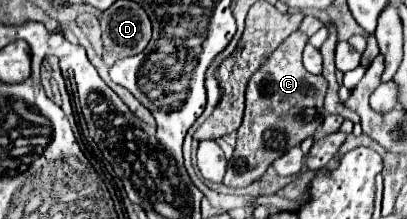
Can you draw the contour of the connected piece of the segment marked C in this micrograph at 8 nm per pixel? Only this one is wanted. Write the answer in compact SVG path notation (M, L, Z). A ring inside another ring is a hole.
M296 30L292 32L268 58L268 64L250 78L246 88L246 112L244 122L238 128L238 144L232 158L228 160L228 170L224 184L230 188L246 188L258 180L266 168L280 158L284 152L306 140L324 120L324 76L314 76L302 66L302 50L308 38Z

